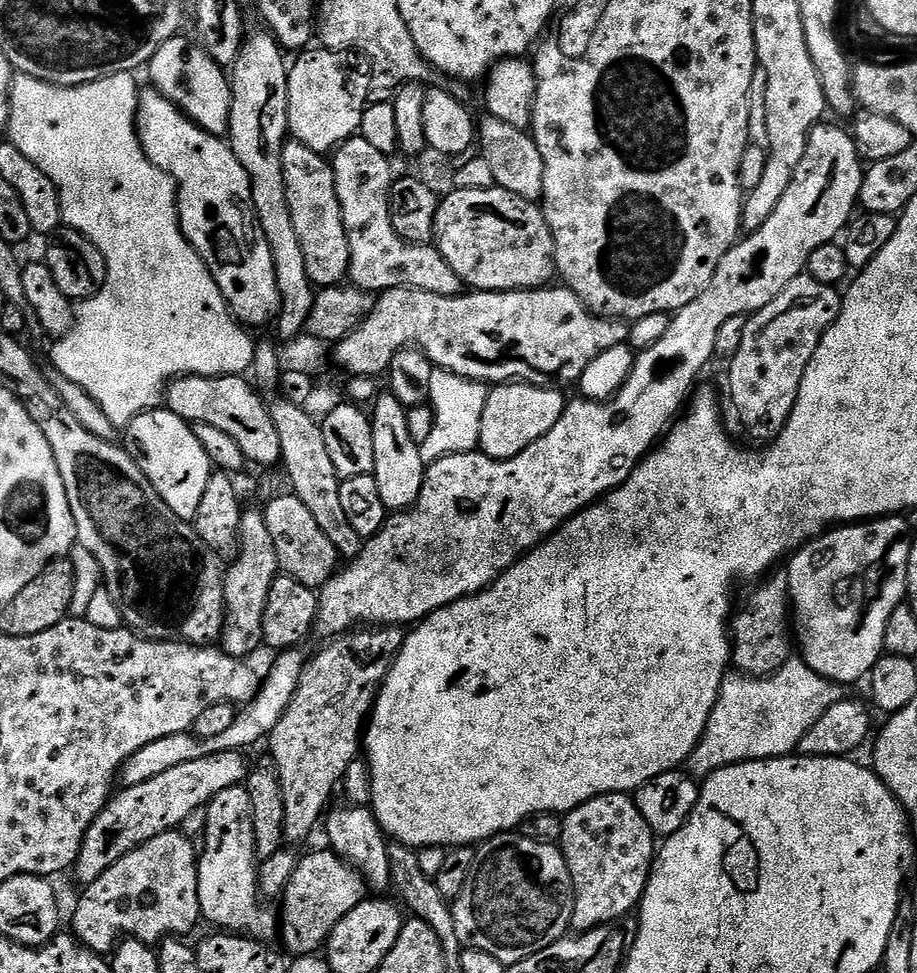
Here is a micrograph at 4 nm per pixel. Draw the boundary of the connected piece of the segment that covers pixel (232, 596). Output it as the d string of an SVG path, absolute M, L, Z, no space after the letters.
M245 511L240 522L240 550L236 559L227 565L224 574L224 628L220 631L219 647L228 656L248 658L264 644L262 618L266 614L266 598L270 586L280 572L274 550L274 538L266 530L263 511Z

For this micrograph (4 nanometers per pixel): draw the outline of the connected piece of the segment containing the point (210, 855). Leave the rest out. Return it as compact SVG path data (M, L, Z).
M237 786L222 790L207 805L206 830L202 837L202 847L198 852L198 902L200 915L205 921L217 924L217 929L232 934L243 934L261 942L272 942L278 936L278 916L275 911L260 908L258 899L258 857L254 846L254 822L250 810L250 794L247 787Z

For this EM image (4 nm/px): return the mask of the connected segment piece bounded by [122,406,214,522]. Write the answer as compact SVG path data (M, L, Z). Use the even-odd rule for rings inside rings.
M161 406L151 412L138 414L123 429L122 447L134 458L134 462L146 474L150 486L158 490L158 498L166 502L178 520L195 521L202 494L206 494L206 482L210 482L214 465L202 450L202 442L194 434L189 421Z

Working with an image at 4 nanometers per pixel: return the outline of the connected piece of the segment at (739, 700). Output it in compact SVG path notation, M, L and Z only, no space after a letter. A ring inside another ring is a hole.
M789 658L770 676L729 674L720 687L710 722L686 761L687 771L703 778L728 764L793 755L810 726L841 698L841 685L818 674L802 658Z

